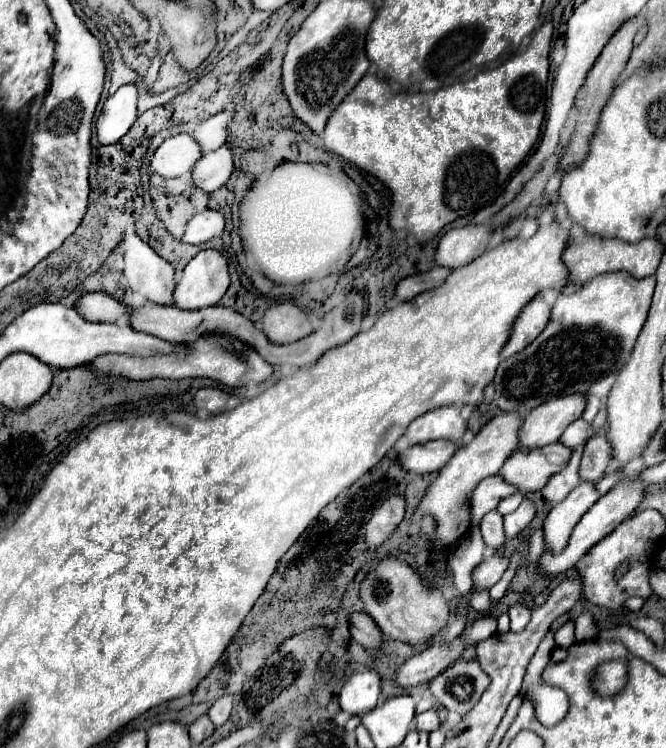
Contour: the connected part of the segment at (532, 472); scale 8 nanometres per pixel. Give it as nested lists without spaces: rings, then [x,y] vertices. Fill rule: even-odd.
[[[559,441],[533,451],[519,451],[517,455],[505,461],[499,475],[507,483],[521,487],[523,493],[541,491],[549,481],[549,477],[565,469],[565,465],[571,459],[571,453],[573,449],[565,447]]]

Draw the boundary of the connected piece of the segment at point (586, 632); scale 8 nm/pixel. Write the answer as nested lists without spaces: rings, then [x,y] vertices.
[[[581,613],[577,619],[575,619],[575,639],[577,641],[589,641],[589,639],[595,639],[599,633],[597,625],[593,623],[593,617],[587,615],[587,613]]]

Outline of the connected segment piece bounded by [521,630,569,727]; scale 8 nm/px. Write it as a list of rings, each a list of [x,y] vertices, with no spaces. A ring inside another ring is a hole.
[[[549,630],[529,663],[521,693],[523,699],[529,699],[533,703],[535,715],[545,727],[559,723],[569,709],[569,697],[565,697],[565,691],[559,691],[559,687],[543,683],[541,679],[547,665],[547,655],[552,653],[555,647],[554,634]]]

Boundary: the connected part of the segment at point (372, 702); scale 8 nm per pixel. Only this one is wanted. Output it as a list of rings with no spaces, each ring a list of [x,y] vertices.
[[[355,671],[345,681],[339,703],[347,715],[363,715],[377,705],[381,693],[381,677],[377,671]]]

